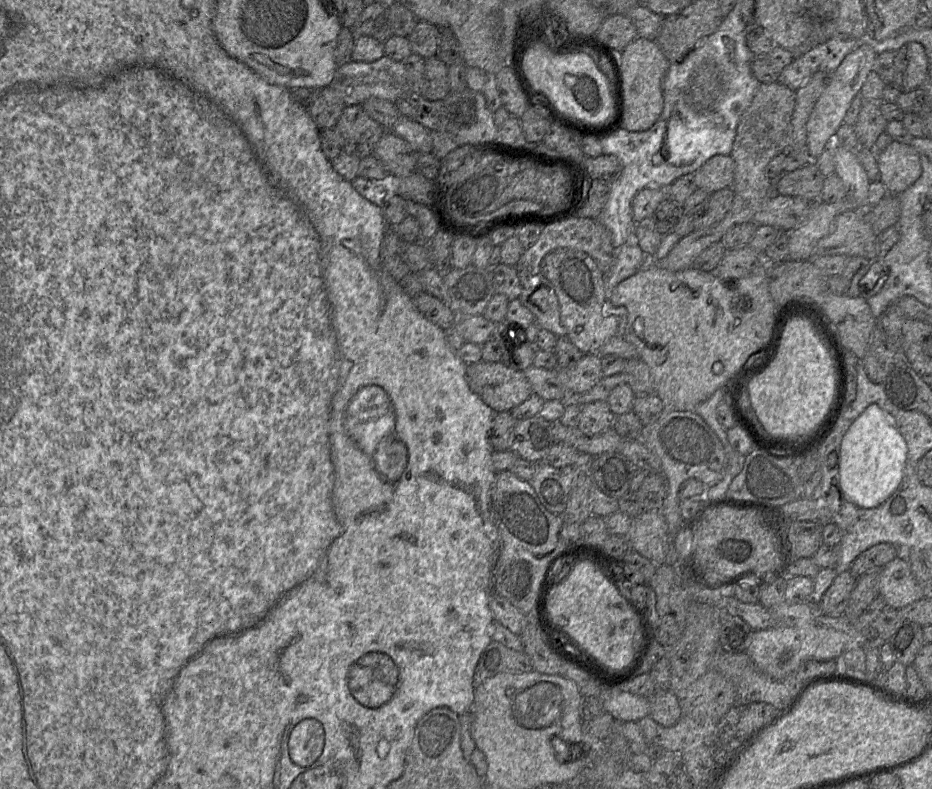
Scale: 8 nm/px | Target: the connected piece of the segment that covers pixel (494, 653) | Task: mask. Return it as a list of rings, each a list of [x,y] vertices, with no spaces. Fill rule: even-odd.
[[[497,641],[482,652],[473,676],[473,686],[478,687],[487,678],[500,672],[529,672],[534,670],[528,656],[523,651],[512,650]]]

